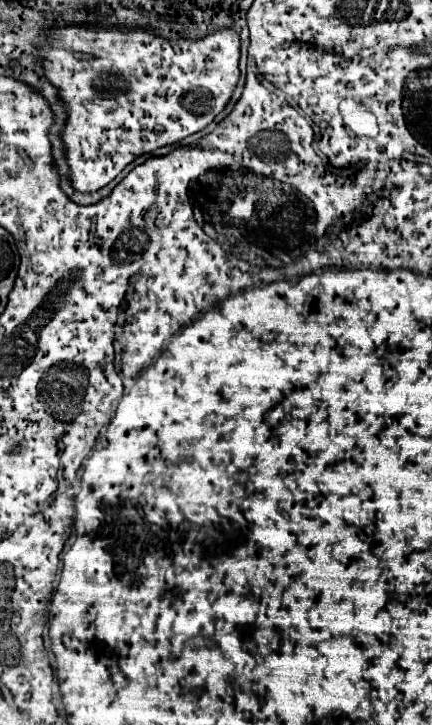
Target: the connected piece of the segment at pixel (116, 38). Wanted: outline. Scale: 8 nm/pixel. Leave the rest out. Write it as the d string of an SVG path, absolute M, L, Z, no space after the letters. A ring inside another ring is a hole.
M67 26L67 28L57 28L57 30L49 30L49 46L41 46L41 56L43 56L43 66L45 66L45 74L47 78L59 88L59 94L67 106L69 112L69 120L67 120L67 128L63 132L63 142L67 148L67 160L71 166L71 182L77 190L81 192L95 192L103 186L107 186L129 162L135 160L135 156L153 152L161 146L167 144L175 144L199 130L203 130L207 124L213 122L213 118L225 108L225 104L229 102L237 80L239 80L239 36L231 30L219 30L213 32L209 36L205 36L203 40L197 42L187 42L187 40L155 40L155 34L145 32L145 30L95 30L95 28L83 28L83 26Z

